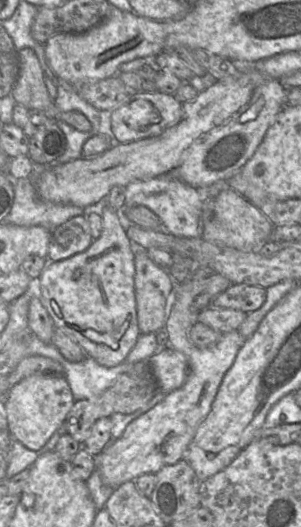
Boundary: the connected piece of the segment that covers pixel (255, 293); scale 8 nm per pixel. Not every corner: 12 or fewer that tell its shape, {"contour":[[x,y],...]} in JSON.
{"contour":[[232,284],[208,307],[246,314],[266,300],[259,286]]}

